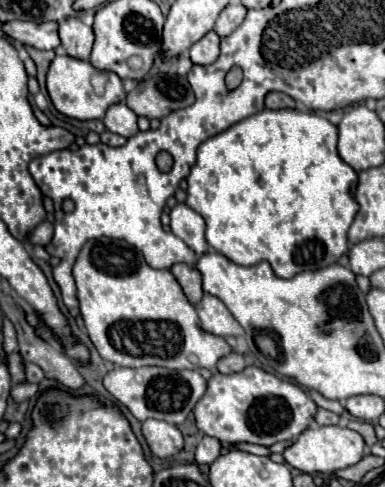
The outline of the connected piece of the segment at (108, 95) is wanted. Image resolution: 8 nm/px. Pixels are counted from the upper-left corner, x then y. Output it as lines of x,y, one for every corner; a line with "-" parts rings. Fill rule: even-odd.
58,54
52,64
50,64
50,70
48,70
48,78
46,78
46,86
48,86
48,94
52,98
52,104
58,112
62,112
64,116
70,116
70,118
76,118
76,120
94,120
94,118
102,118
106,114
106,110
112,106
112,104
118,104
118,102
124,102
126,98
126,92
122,88
122,80
114,74
114,72
108,72
108,82
106,82
106,90
102,96
98,96
90,84
90,78
92,74
96,72
96,68
90,64
90,62
84,62
84,60
76,60
72,56
66,56
66,54

